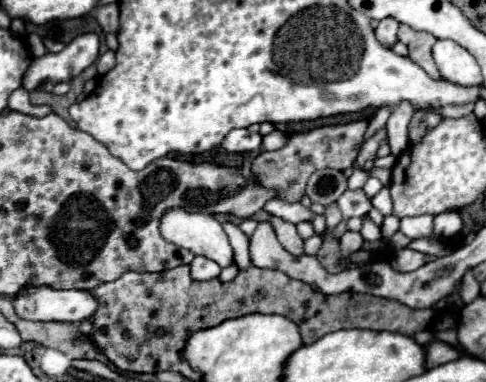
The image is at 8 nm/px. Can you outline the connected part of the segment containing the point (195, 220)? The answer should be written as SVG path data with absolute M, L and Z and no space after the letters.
M168 208L160 218L160 234L164 240L168 240L180 248L188 248L194 254L202 254L202 256L218 262L222 268L226 268L234 262L232 260L232 246L228 242L226 232L222 230L220 222L210 214L188 212L184 208Z

